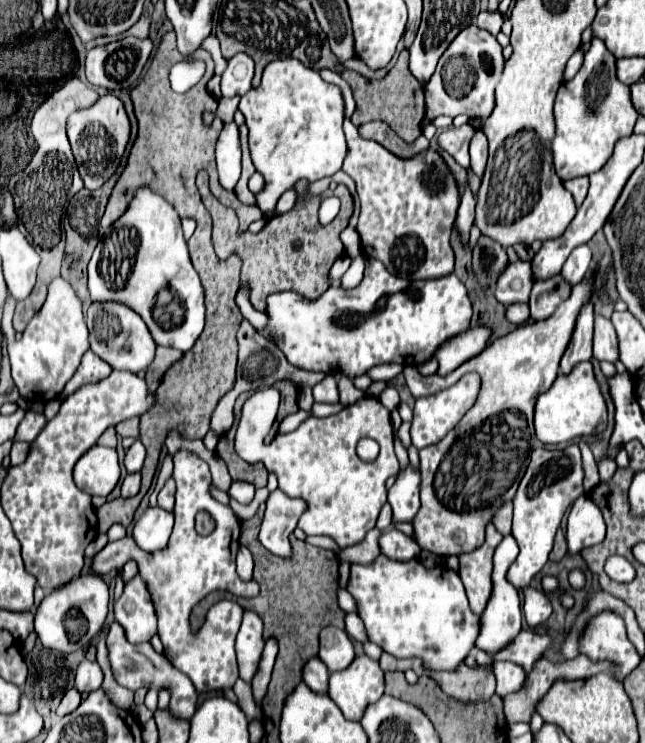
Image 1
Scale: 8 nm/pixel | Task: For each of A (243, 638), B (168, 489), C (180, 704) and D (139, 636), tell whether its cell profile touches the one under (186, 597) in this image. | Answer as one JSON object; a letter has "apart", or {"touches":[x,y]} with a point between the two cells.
{"A":{"touches":[235,653]},"B":{"touches":[175,492]},"C":{"touches":[181,672]},"D":{"touches":[151,601]}}

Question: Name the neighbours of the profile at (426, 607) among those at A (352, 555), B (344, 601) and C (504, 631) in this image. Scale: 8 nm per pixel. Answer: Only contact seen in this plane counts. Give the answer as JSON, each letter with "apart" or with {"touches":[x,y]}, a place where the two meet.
{"A":{"touches":[365,563]},"B":{"touches":[352,598]},"C":{"touches":[477,632]}}

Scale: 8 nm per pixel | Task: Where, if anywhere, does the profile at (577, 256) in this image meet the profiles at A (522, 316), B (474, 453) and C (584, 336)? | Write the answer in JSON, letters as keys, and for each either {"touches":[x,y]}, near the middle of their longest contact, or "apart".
{"A":"apart","B":{"touches":[581,280]},"C":"apart"}

